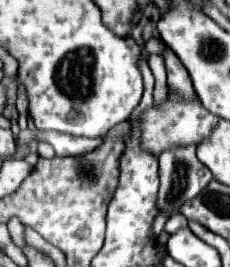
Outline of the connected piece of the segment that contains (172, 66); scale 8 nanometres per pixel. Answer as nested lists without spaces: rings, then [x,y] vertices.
[[[169,47],[163,49],[161,57],[163,57],[163,61],[165,61],[167,83],[169,83],[169,87],[171,87],[171,89],[177,89],[179,93],[183,93],[185,97],[191,99],[193,93],[195,93],[195,89],[193,89],[193,85],[191,85],[189,73],[187,73],[187,69],[183,69],[179,57],[175,57],[175,53],[173,53]]]

